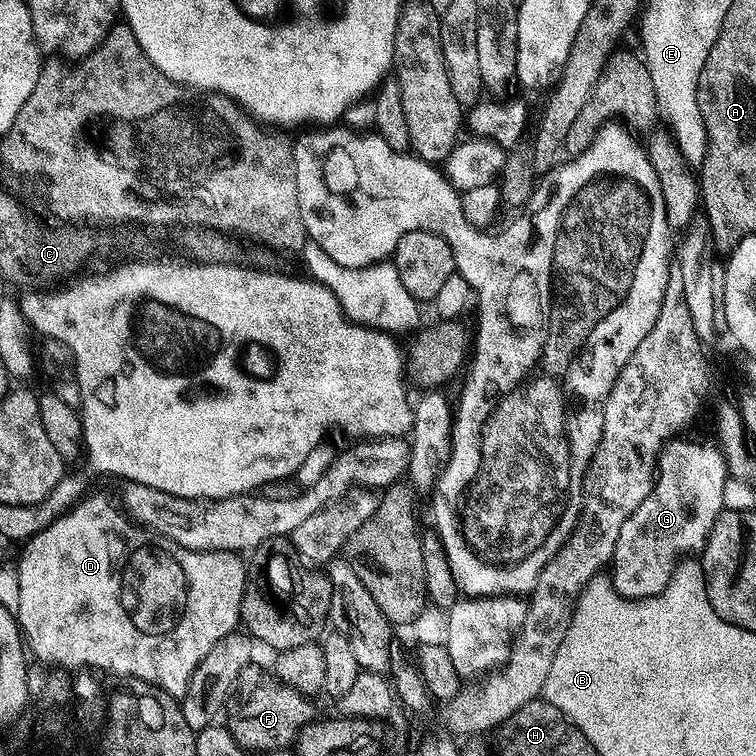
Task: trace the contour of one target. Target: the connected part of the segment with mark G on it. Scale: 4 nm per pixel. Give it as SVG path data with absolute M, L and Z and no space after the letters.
M672 438L660 449L656 458L654 479L646 498L622 522L618 530L618 538L614 542L614 556L610 561L610 587L626 600L647 600L668 587L677 564L703 549L718 514L725 511L722 490L730 471L721 449L715 443L703 444L700 440L680 439Z

